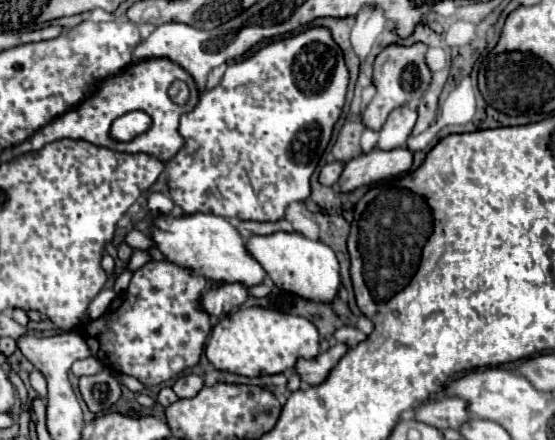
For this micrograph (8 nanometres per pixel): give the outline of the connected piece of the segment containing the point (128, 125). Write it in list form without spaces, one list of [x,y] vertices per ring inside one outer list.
[[[132,111],[112,123],[112,133],[110,135],[116,141],[130,141],[136,135],[147,131],[151,123],[151,118],[143,111]]]

